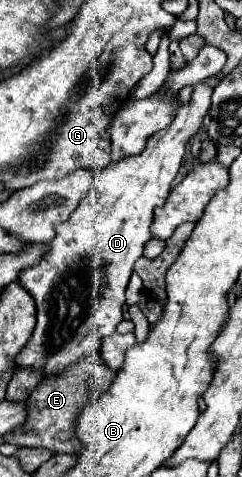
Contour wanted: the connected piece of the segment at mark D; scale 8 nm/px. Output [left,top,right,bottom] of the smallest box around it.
[18,81,214,375]

